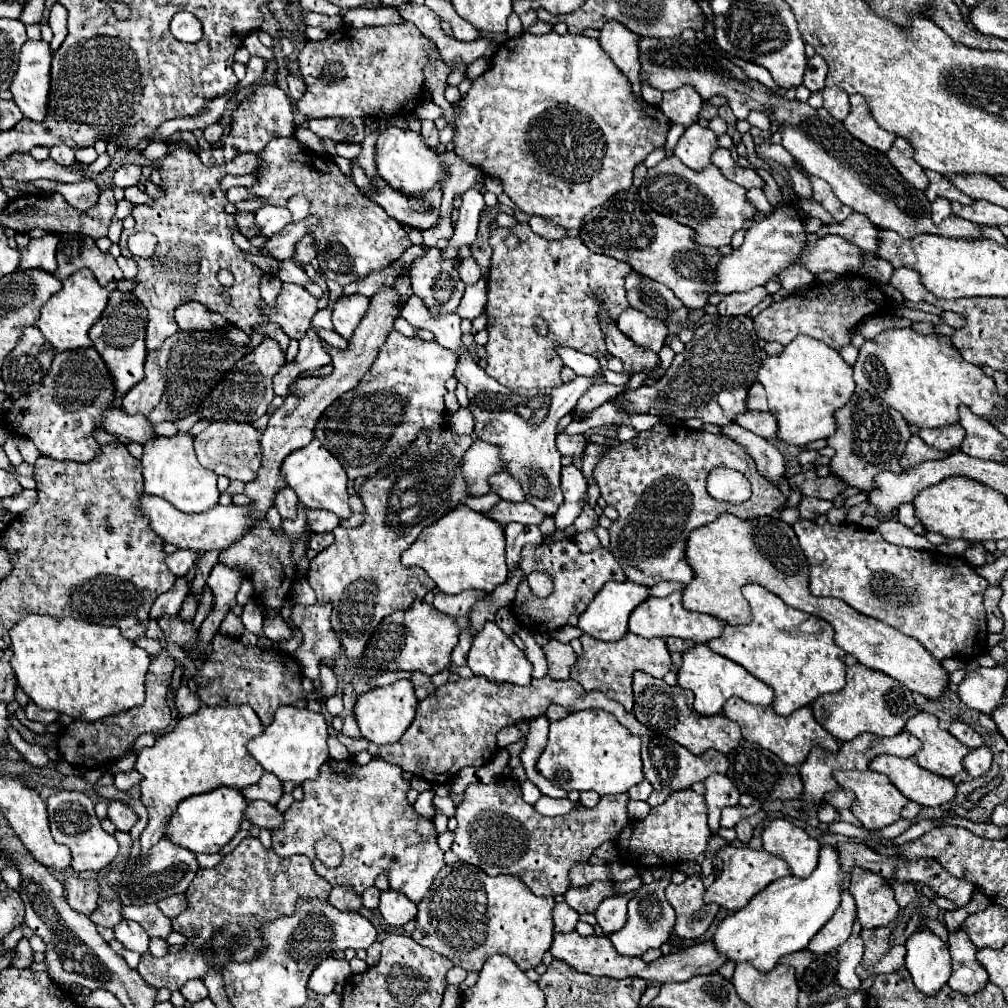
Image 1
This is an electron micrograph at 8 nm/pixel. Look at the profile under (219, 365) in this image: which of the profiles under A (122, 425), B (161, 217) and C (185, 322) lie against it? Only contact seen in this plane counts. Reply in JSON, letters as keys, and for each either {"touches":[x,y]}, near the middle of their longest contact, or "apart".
{"A":{"touches":[135,413]},"B":{"touches":[164,341]},"C":{"touches":[203,329]}}

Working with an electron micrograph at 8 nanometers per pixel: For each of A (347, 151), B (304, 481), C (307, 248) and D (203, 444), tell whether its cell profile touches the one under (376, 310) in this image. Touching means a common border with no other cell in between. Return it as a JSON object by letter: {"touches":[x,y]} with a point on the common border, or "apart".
{"A":"apart","B":{"touches":[286,456]},"C":"apart","D":{"touches":[260,466]}}

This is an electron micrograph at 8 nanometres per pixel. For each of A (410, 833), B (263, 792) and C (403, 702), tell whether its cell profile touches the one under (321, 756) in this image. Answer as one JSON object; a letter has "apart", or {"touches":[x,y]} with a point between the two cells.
{"A":{"touches":[318,772]},"B":{"touches":[274,775]},"C":"apart"}

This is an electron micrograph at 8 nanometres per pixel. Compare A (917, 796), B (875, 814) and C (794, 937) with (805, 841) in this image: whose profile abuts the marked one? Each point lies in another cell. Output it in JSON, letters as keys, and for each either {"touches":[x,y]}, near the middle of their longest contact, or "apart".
{"A":"apart","B":"apart","C":{"touches":[813,869]}}

